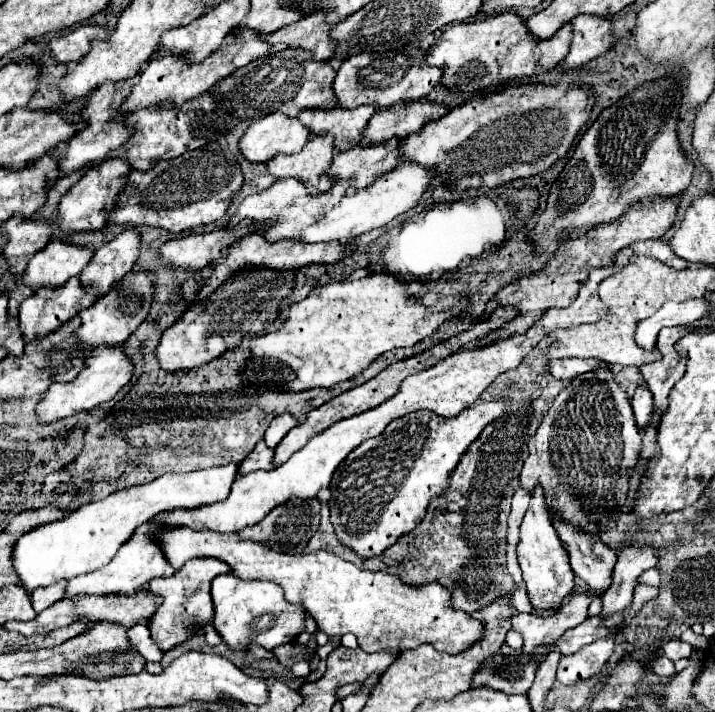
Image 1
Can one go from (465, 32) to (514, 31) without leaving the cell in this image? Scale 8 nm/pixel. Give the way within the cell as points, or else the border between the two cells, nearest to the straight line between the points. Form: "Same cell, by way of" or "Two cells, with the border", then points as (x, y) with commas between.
Same cell, by way of (494, 28)

